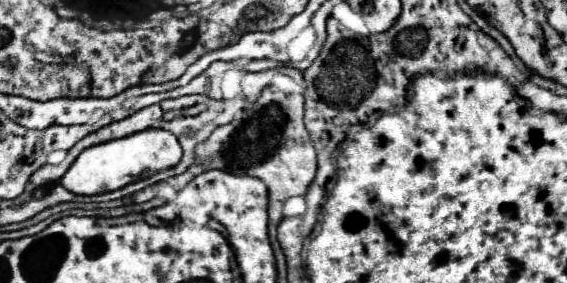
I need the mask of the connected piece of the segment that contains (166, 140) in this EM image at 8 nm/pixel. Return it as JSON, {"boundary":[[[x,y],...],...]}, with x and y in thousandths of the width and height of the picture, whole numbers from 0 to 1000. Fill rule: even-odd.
{"boundary":[[[273,452],[249,459],[224,488],[196,495],[196,502],[146,530],[136,551],[136,565],[129,572],[129,587],[118,601],[118,615],[111,622],[111,657],[118,671],[125,671],[129,686],[150,686],[150,693],[199,678],[224,650],[256,636],[284,601],[312,587],[319,551],[323,551],[323,537],[319,537],[316,495],[302,466],[284,459],[284,452],[280,459],[273,459]]]}

